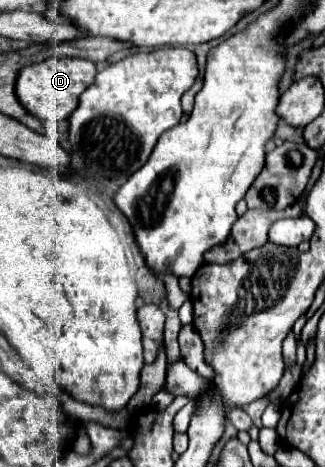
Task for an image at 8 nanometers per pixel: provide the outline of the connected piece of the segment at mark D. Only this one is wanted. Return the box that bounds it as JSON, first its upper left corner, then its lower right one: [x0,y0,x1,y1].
[16,59,96,121]

